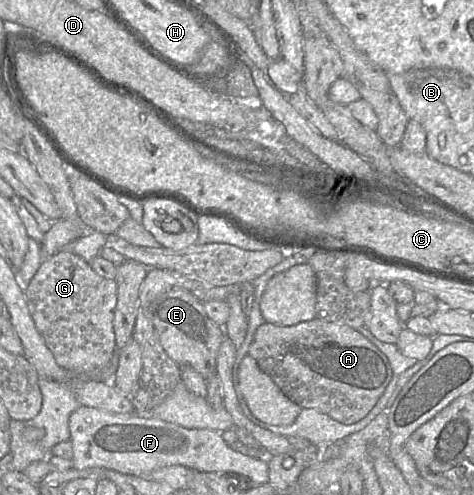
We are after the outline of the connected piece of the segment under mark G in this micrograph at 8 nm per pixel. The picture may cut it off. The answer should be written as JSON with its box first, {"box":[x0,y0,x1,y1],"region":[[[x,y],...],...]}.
{"box":[24,251,116,382],"region":[[[59,251],[43,261],[24,293],[35,326],[61,368],[78,379],[102,382],[104,377],[112,376],[116,279],[98,275],[88,262],[72,252]]]}

